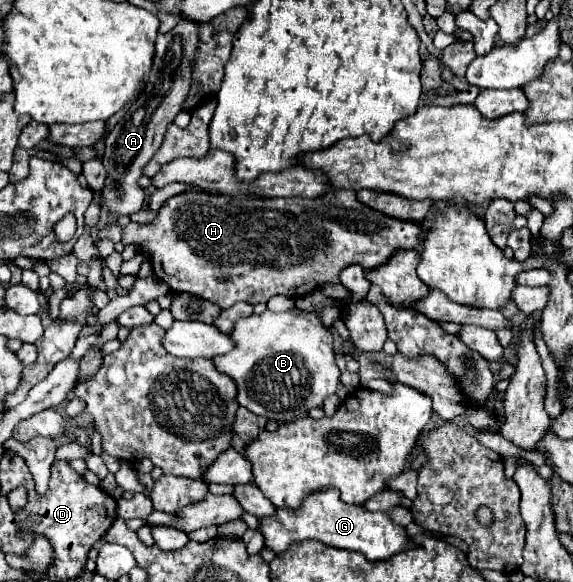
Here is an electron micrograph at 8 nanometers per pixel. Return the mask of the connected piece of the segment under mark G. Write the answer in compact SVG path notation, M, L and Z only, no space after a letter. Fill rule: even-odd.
M326 489L320 493L312 493L304 499L300 509L276 509L272 517L258 519L258 531L264 535L264 545L274 553L282 553L290 547L292 541L320 541L328 547L358 551L368 561L388 559L394 553L410 549L412 545L406 537L404 527L394 525L386 513L380 511L366 511L360 505L348 505L340 501L336 489Z

